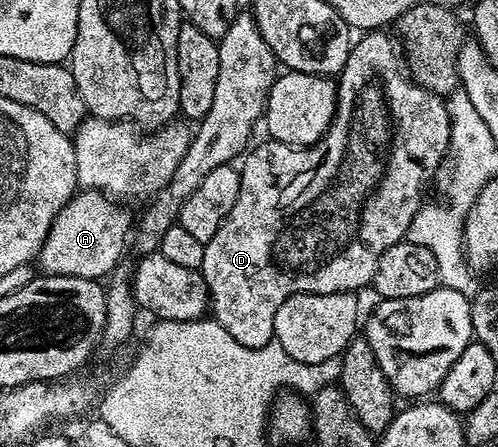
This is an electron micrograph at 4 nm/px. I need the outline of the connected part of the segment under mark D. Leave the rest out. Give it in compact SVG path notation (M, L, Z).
M384 30L369 31L353 43L350 54L346 58L346 66L338 74L336 117L330 122L322 139L307 146L283 144L269 139L268 144L260 144L256 149L253 147L243 157L238 202L234 202L234 210L226 214L226 222L218 226L218 234L214 234L214 238L210 238L210 242L205 244L202 266L198 270L203 274L204 281L208 283L211 315L233 338L242 342L242 346L261 348L273 343L274 314L278 314L278 306L282 306L282 302L286 302L286 298L294 294L299 292L355 293L356 288L367 289L374 278L374 270L378 270L378 258L382 258L382 254L390 250L390 246L401 243L407 237L410 222L414 222L414 214L418 214L418 210L422 207L422 201L425 199L423 198L424 172L428 176L434 175L440 159L448 156L452 119L448 116L447 103L435 92L426 90L412 79L406 71L406 49L403 43L395 35L387 36L386 32Z

